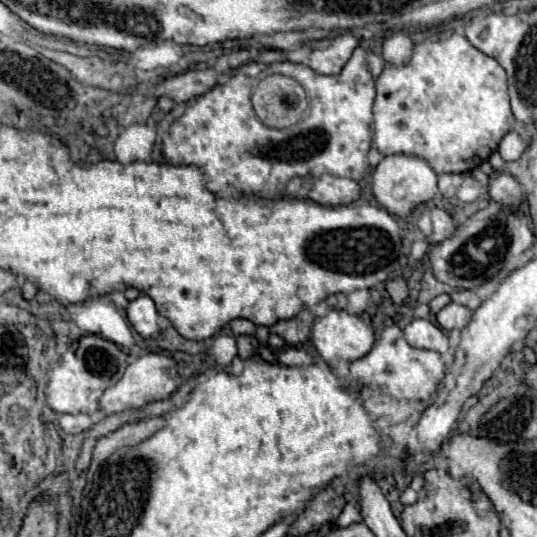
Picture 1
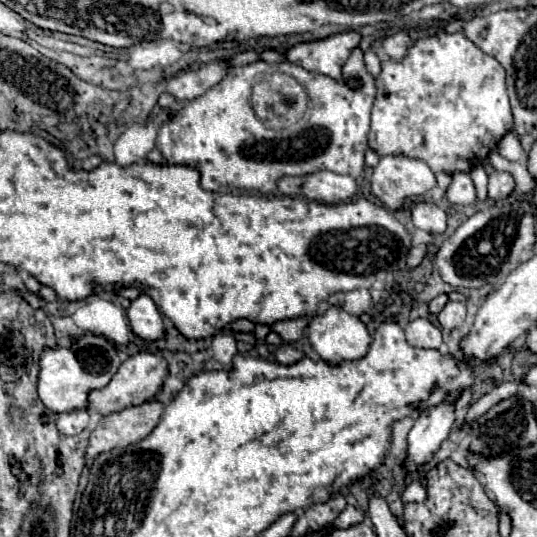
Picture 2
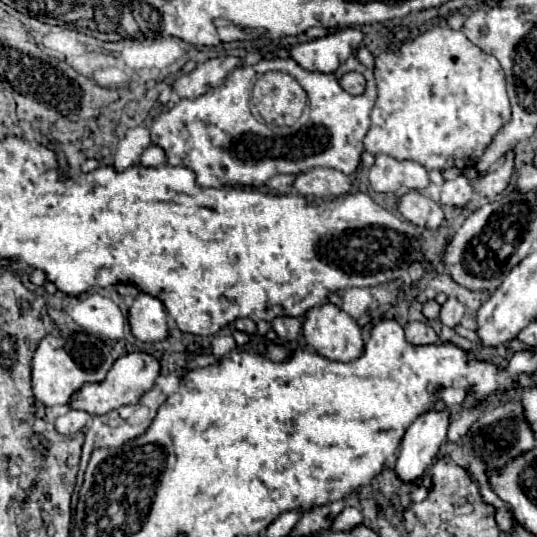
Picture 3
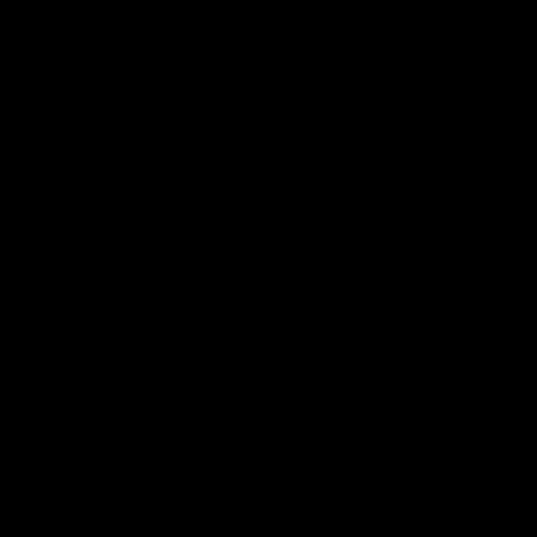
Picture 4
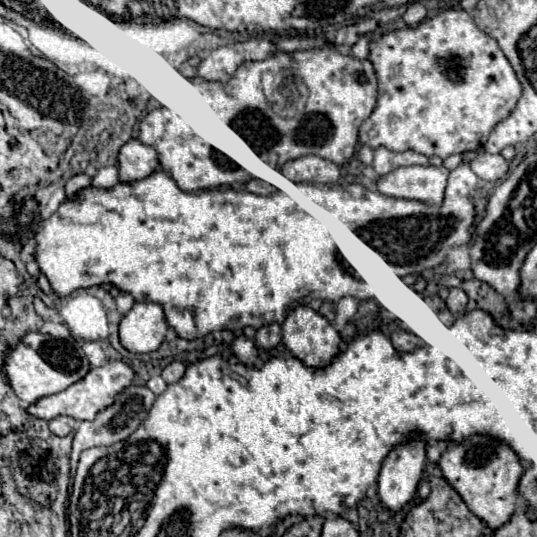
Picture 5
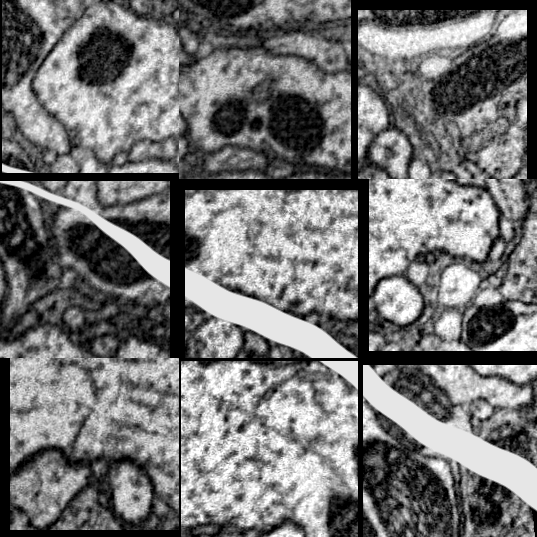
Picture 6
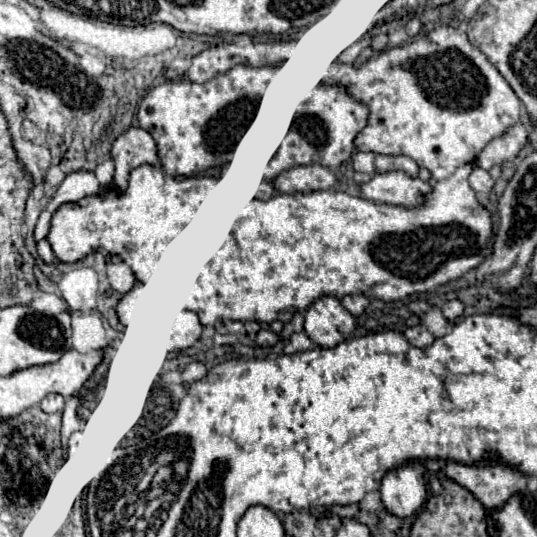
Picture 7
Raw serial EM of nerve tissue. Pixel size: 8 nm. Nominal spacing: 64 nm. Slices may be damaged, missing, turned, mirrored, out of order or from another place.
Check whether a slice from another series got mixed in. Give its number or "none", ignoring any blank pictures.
none

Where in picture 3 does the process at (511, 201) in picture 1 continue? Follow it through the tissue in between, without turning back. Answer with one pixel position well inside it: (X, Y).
(494, 184)

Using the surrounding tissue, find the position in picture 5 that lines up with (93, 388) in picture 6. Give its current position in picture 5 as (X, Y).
(436, 387)

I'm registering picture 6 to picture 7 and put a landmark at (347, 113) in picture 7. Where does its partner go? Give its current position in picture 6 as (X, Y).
(201, 93)

